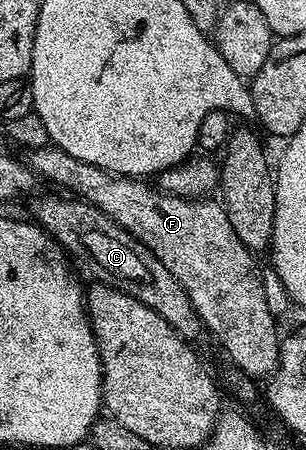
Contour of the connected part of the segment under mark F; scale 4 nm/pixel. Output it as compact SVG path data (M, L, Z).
M47 146L28 152L27 162L42 180L66 187L66 192L76 198L95 205L111 221L115 221L127 233L131 233L140 243L147 245L163 265L171 272L171 277L183 285L183 289L191 297L191 305L199 313L204 330L209 331L221 342L223 350L229 354L229 359L238 368L240 374L250 377L257 375L272 376L277 370L277 359L281 356L281 344L277 327L273 324L273 311L269 308L269 295L265 292L265 283L261 280L261 271L257 268L254 252L239 241L235 229L231 229L231 221L227 217L224 206L212 198L180 199L178 195L166 195L156 186L148 187L148 182L137 177L115 175L111 171L104 171L101 167L91 165L87 161L79 161L79 157L71 157L71 153L60 151L58 147Z

